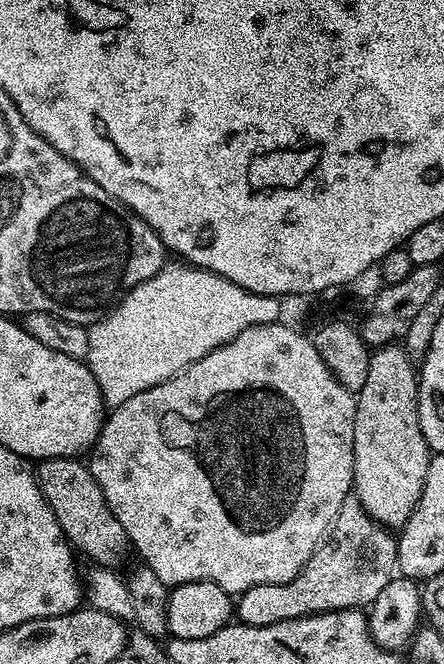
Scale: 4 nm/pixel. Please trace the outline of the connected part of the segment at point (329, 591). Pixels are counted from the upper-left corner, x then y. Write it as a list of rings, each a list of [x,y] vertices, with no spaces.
[[[350,494],[304,569],[288,584],[263,584],[239,593],[234,604],[235,615],[239,623],[257,628],[319,612],[367,609],[397,575],[396,541],[397,537],[370,518],[355,495]]]

